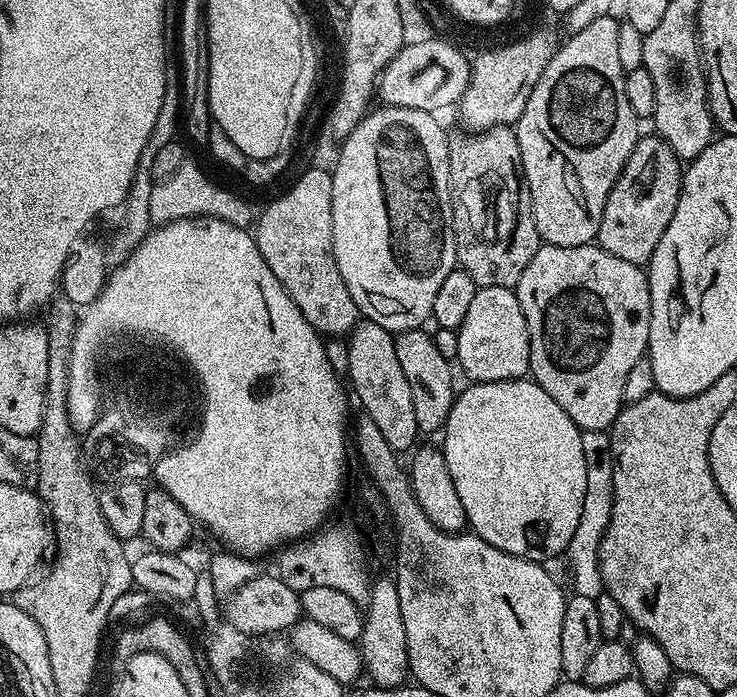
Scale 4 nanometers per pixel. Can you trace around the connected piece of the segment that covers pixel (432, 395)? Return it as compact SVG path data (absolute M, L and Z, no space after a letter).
M424 330L402 332L395 337L398 363L410 382L411 397L414 400L414 421L421 433L439 433L448 420L452 409L454 391L452 392L453 365L442 356L433 337Z

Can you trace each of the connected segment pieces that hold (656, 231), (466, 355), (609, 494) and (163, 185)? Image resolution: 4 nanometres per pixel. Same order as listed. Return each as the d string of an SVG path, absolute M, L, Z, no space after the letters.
M655 134L641 135L618 182L614 182L606 198L606 206L602 210L602 222L598 226L595 243L602 250L614 254L614 258L622 258L622 262L647 265L648 260L654 254L654 246L658 246L658 238L662 238L666 226L670 226L670 218L674 218L674 206L678 206L680 197L681 179L682 161L674 154L674 150L670 150L668 143Z
M502 286L477 288L457 334L455 363L478 384L522 380L530 372L530 334L515 291Z
M582 430L580 437L586 463L586 494L583 496L582 514L579 516L577 529L564 551L564 558L568 560L572 576L571 591L580 597L596 599L603 592L599 548L613 510L612 441L611 435L604 431Z
M186 159L176 172L156 182L150 192L150 216L157 225L170 221L217 217L239 228L249 227L254 220L254 212L249 204L238 198L232 191L220 186L194 162Z

